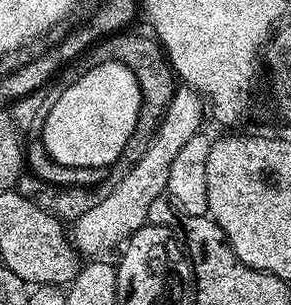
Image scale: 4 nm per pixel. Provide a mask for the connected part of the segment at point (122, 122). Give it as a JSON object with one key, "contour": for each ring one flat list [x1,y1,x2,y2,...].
{"contour":[[121,62,99,63,71,83,67,91,63,91,56,100,46,121,40,124,41,142,55,163,72,169,105,169,117,160,122,160,129,141,138,132,137,120,141,117,141,109,143,110,143,102,140,87,132,71]]}

